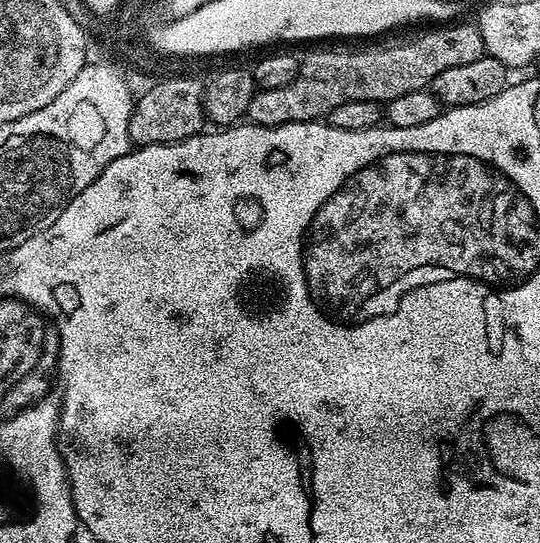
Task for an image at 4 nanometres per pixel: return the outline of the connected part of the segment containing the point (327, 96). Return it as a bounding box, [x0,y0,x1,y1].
[247,22,485,127]

